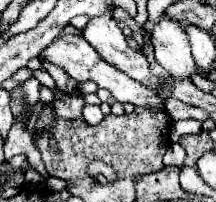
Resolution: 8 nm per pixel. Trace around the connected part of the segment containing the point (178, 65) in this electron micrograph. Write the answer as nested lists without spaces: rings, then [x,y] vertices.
[[[164,19],[150,33],[156,61],[174,77],[174,79],[190,79],[192,73],[198,73],[198,65],[190,53],[188,35],[180,29],[178,21]]]

